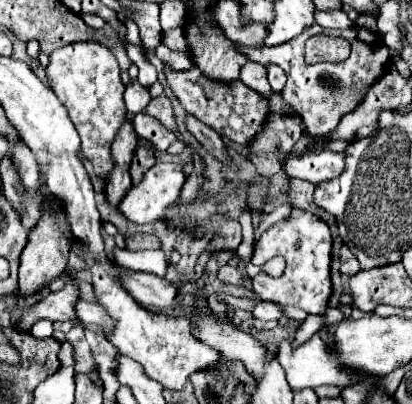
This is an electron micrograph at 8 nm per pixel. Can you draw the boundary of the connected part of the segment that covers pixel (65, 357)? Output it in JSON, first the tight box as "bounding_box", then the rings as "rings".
{"bounding_box":[58,341,74,367],"rings":[[[68,341],[62,343],[60,353],[58,353],[58,359],[60,359],[62,367],[74,367],[74,347],[70,347]]]}

